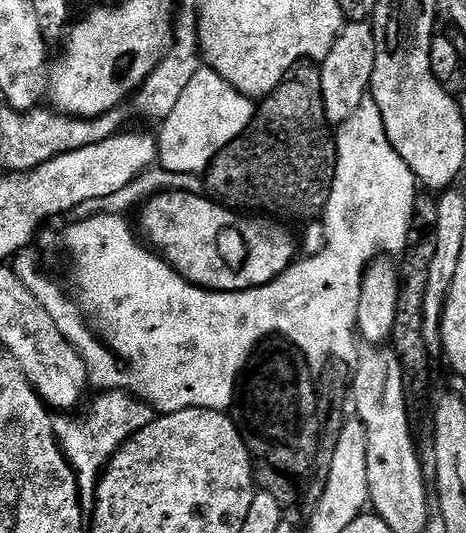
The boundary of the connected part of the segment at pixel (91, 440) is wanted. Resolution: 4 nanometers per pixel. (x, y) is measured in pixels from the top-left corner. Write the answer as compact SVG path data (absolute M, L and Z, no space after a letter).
M108 390L99 393L94 402L94 414L87 418L70 418L74 416L58 416L54 418L54 431L58 437L58 446L68 464L74 470L78 481L78 499L82 505L83 515L95 513L98 497L98 479L102 477L110 464L111 458L129 438L136 432L148 428L156 417L156 411L149 402L125 390Z

